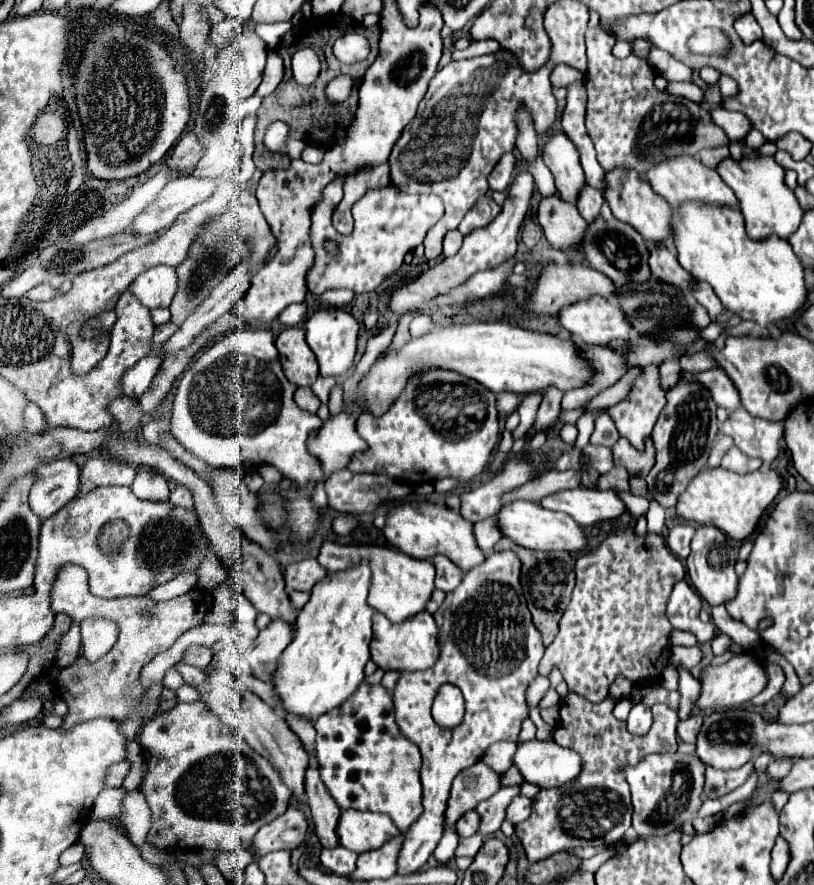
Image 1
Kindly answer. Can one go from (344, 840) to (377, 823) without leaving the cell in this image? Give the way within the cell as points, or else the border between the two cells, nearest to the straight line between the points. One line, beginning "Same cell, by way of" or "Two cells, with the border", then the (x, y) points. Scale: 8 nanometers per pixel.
Same cell, by way of (346, 839)

